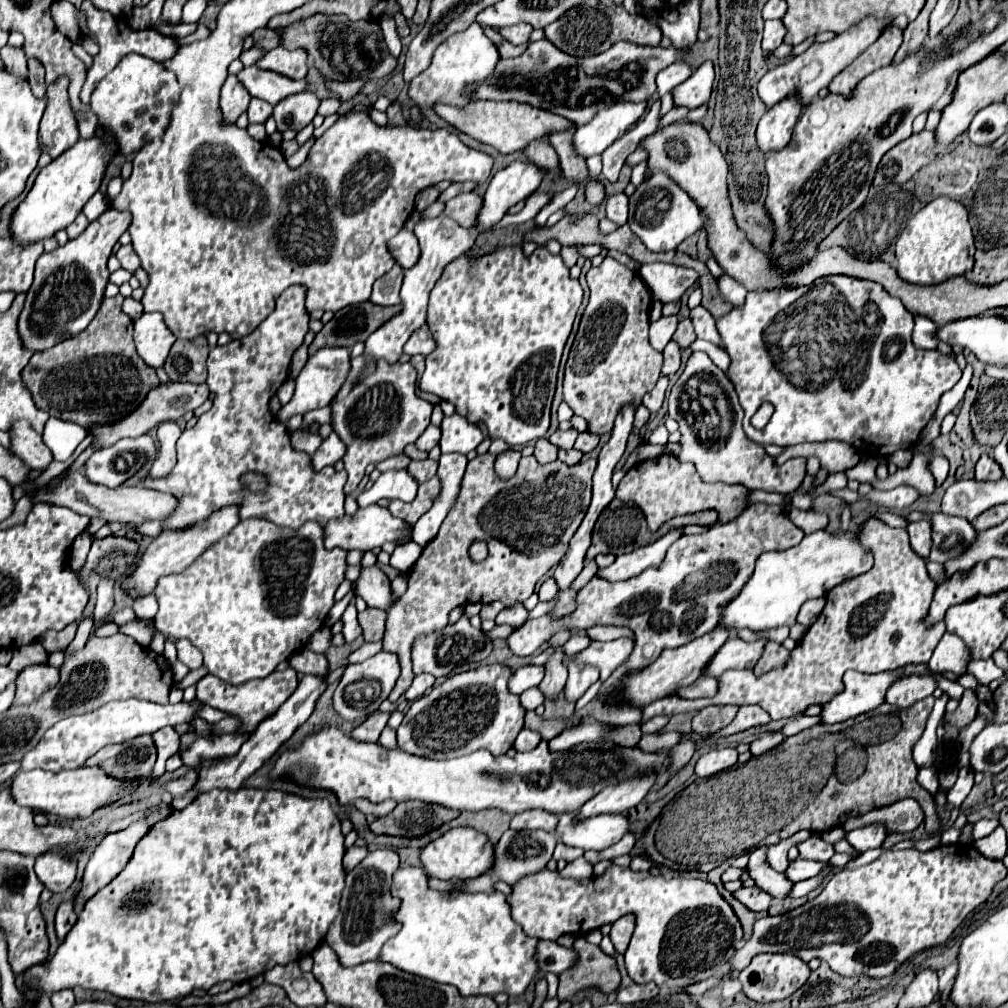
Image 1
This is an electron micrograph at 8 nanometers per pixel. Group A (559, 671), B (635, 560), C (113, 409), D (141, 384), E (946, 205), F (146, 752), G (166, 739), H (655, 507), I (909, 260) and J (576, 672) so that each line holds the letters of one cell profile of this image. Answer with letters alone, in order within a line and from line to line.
A
B
C D
E I
F
G
H
J

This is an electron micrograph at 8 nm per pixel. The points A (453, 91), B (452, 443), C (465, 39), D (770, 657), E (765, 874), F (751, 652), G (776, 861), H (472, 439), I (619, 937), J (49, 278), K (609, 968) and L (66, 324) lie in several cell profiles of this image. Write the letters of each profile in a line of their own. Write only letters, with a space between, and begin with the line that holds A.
A C
B H
D
E
F
G
I
J L
K

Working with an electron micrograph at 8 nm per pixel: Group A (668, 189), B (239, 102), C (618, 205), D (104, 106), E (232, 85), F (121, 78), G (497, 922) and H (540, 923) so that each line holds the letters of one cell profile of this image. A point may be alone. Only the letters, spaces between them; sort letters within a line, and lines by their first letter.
A
B E
C
D F
G
H

